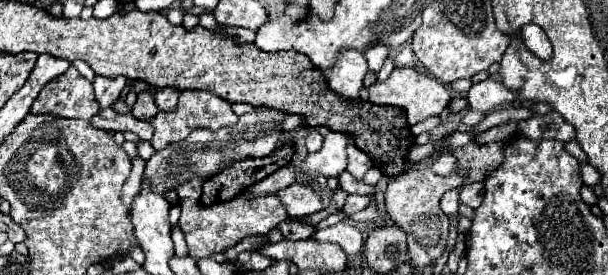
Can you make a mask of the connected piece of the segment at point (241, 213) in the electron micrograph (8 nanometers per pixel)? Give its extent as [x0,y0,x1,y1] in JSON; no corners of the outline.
[177,177,289,259]

